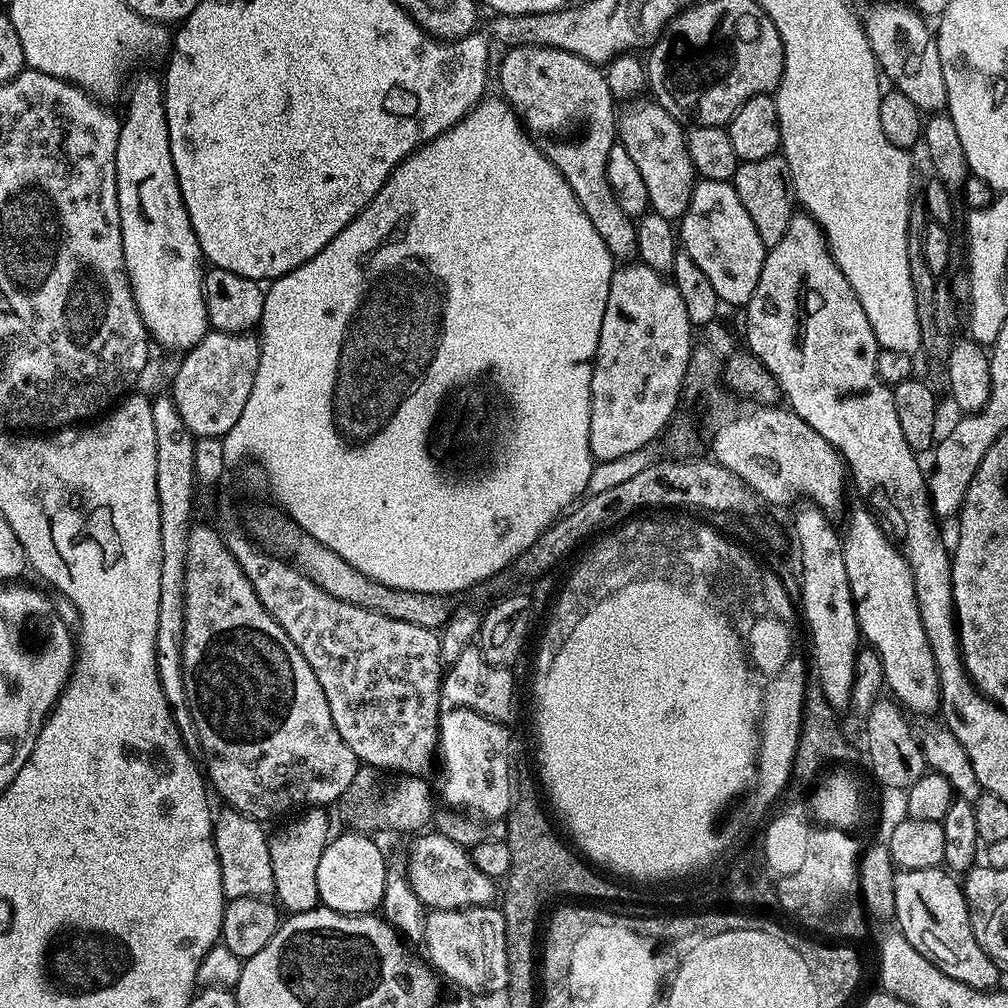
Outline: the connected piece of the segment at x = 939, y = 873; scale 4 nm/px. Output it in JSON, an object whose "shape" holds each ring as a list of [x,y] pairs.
{"shape":[[[943,867],[930,870],[900,870],[894,882],[895,923],[898,931],[925,956],[942,974],[962,982],[979,992],[995,989],[1001,969],[978,946],[974,930],[968,921],[968,907],[961,881]]]}

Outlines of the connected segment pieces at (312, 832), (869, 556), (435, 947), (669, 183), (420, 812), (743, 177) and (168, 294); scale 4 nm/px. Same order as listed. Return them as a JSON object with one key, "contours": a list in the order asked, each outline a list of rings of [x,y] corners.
{"contours":[[[[323,807],[307,809],[304,818],[298,818],[269,837],[270,862],[273,867],[275,897],[289,913],[305,912],[319,905],[317,868],[322,850],[331,839],[330,820]]],[[[864,506],[854,509],[848,525],[842,528],[842,545],[846,578],[849,579],[852,601],[856,607],[856,625],[860,627],[861,637],[875,648],[877,655],[881,658],[887,691],[892,691],[891,695],[909,713],[935,713],[940,707],[938,670],[934,666],[934,654],[930,650],[930,642],[926,642],[926,630],[922,630],[922,618],[918,618],[918,598],[914,586],[914,574],[910,570],[908,559],[900,553],[900,549],[890,539],[881,521]]],[[[499,907],[429,911],[424,918],[423,944],[428,951],[427,963],[445,981],[453,980],[458,987],[465,988],[473,997],[506,988],[506,931],[503,926],[503,914]]],[[[640,99],[628,102],[633,104],[625,108],[623,105],[618,116],[618,140],[624,145],[626,154],[634,158],[646,181],[649,209],[662,214],[662,218],[676,222],[688,211],[688,203],[698,183],[696,167],[690,160],[686,132],[681,121],[671,116],[655,99]]],[[[361,765],[355,772],[354,782],[348,788],[347,798],[343,801],[346,818],[351,823],[349,825],[355,831],[365,834],[374,834],[376,830],[382,829],[414,834],[425,829],[432,816],[431,785],[421,777],[403,777],[399,779],[401,781],[397,784],[396,790],[380,796],[373,794],[378,776],[377,769],[368,765]]],[[[783,155],[767,156],[757,160],[745,160],[736,167],[731,183],[742,198],[742,206],[746,206],[746,214],[754,222],[754,230],[758,230],[758,238],[762,238],[765,249],[770,249],[782,242],[782,234],[790,226],[792,217],[798,208],[798,201],[792,190],[790,166]]],[[[152,76],[138,77],[128,92],[128,109],[122,112],[116,151],[116,193],[128,281],[132,284],[132,293],[142,322],[155,343],[157,340],[168,348],[180,348],[179,350],[193,348],[210,330],[204,301],[205,269],[200,268],[202,257],[198,238],[192,229],[190,214],[178,186],[164,109],[164,89],[157,77],[156,80]]]]}

